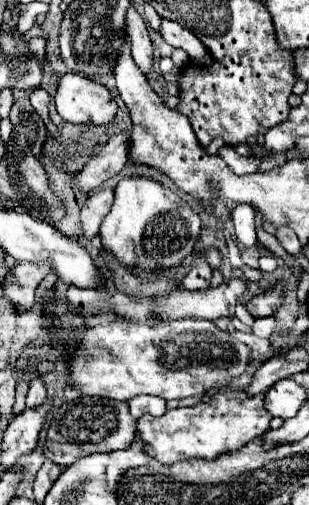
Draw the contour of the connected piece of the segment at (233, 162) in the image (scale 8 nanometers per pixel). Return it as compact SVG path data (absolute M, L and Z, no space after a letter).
M221 147L217 153L235 175L245 175L245 173L255 173L255 169L259 167L261 159L259 157L241 157L239 153L235 153L233 147Z

